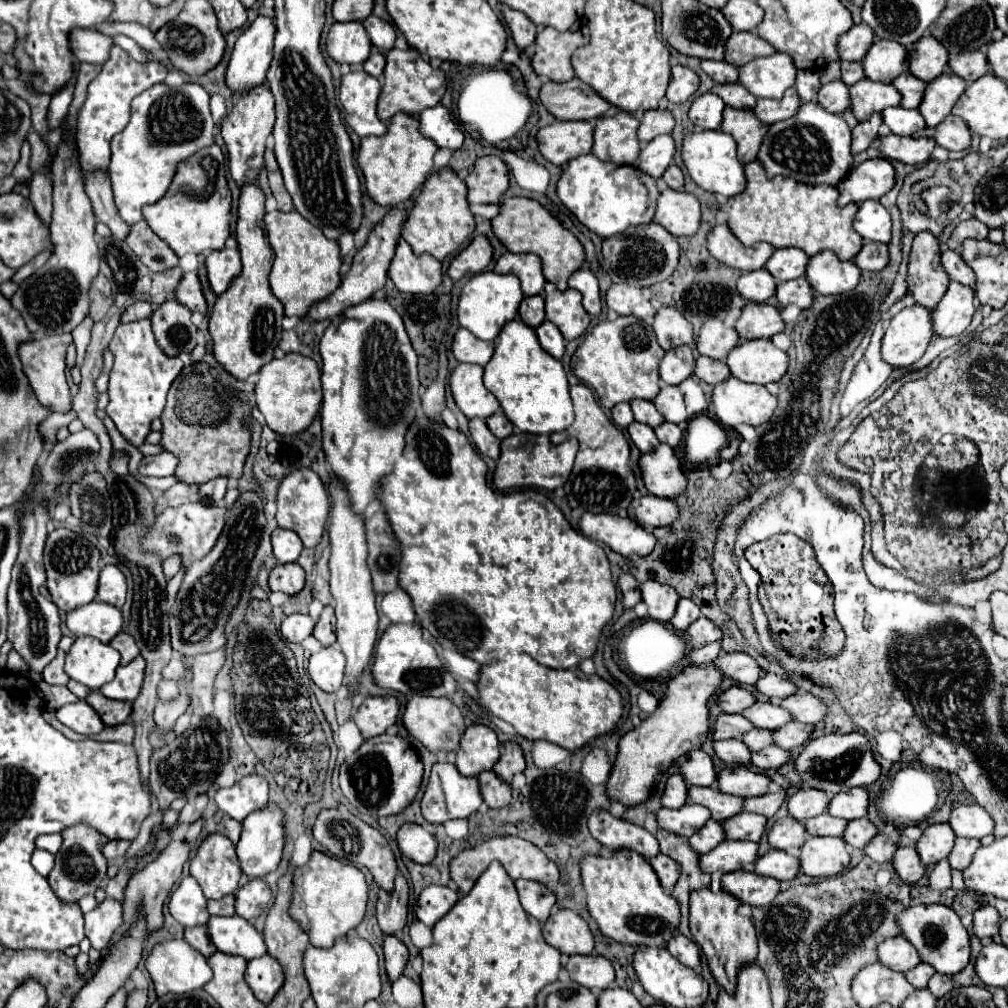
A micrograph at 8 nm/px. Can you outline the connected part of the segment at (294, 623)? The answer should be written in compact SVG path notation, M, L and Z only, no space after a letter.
M290 614L284 618L280 630L288 642L302 642L312 634L314 624L316 622L308 614Z

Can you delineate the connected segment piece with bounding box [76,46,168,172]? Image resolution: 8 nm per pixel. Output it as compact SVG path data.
M112 46L108 62L102 66L102 72L90 82L88 86L88 98L80 110L78 116L78 150L80 150L80 164L84 172L90 170L108 170L110 164L110 142L114 134L122 132L130 120L130 102L140 94L142 90L148 90L150 86L164 82L166 78L166 66L160 62L146 62L138 64L130 54L126 54L122 48Z

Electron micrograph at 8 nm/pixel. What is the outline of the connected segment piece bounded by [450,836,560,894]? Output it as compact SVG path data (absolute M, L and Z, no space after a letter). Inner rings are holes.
M500 836L500 838L490 838L482 844L476 844L474 848L466 848L462 850L458 856L452 858L450 862L450 878L458 884L458 890L460 894L468 894L474 886L474 882L478 880L478 876L488 868L490 862L498 860L504 870L508 872L508 876L512 880L518 880L518 878L526 878L526 880L536 880L536 882L542 882L546 884L550 890L554 890L554 886L558 884L560 880L560 872L558 872L558 866L554 862L550 862L546 858L546 854L542 850L538 850L532 842L526 842L518 836Z

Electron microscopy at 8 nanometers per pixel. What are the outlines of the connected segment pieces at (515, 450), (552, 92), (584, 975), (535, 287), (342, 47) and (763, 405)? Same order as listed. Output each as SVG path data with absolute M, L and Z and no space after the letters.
M512 434L502 440L500 458L494 472L494 484L498 490L510 490L518 486L536 486L552 492L570 476L574 458L578 454L578 440L568 438L566 442L554 446L548 436L534 436L534 434Z
M578 78L564 84L544 82L540 102L556 120L592 120L610 108L604 98Z
M598 954L570 956L566 970L574 982L590 990L606 990L614 982L614 968L610 960Z
M504 252L494 266L496 274L516 274L522 282L524 296L534 296L544 290L546 278L542 276L542 262L534 254Z
M334 22L326 38L326 52L338 64L362 64L370 48L372 42L362 22Z
M730 376L712 390L716 418L726 426L750 424L760 426L776 410L776 396L760 384L746 384Z

